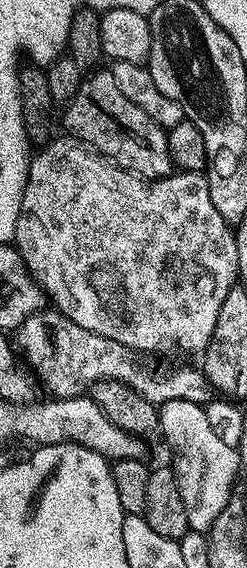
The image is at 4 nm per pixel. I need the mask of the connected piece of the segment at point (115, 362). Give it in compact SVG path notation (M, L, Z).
M51 307L29 315L29 319L25 319L25 323L19 326L17 336L19 336L18 352L21 357L21 352L23 352L24 359L31 364L30 372L34 374L37 381L37 376L39 376L40 383L51 392L48 394L55 399L84 396L93 387L93 383L98 381L125 383L129 387L133 387L133 391L137 391L137 395L149 399L149 403L153 403L157 407L171 399L187 399L192 403L206 406L211 393L213 394L213 386L204 375L202 368L195 366L194 369L191 365L183 365L180 369L169 370L168 373L154 373L149 366L139 362L142 360L137 356L135 350L125 347L125 343L117 343L117 339L105 339L105 335L97 335L93 331L85 331L85 327L77 327L77 323L73 323L73 319L69 319L65 314Z

